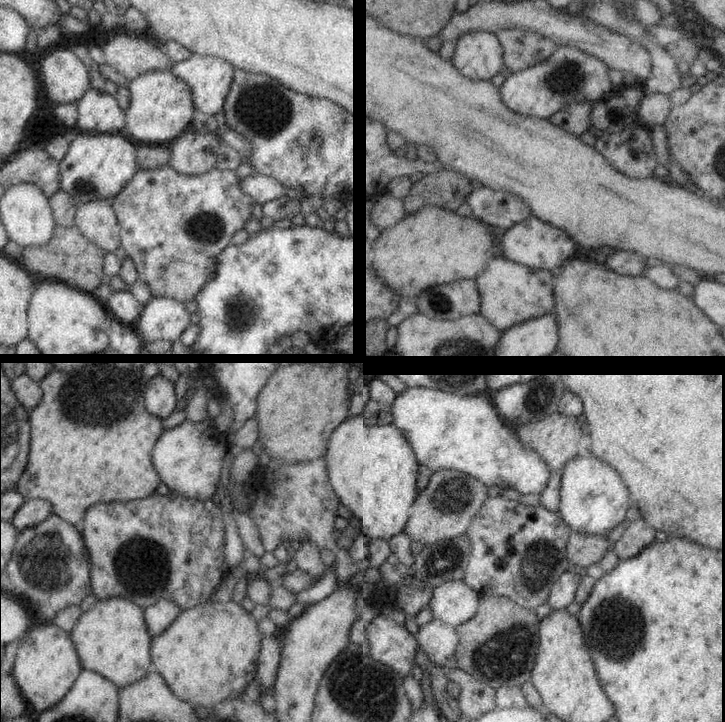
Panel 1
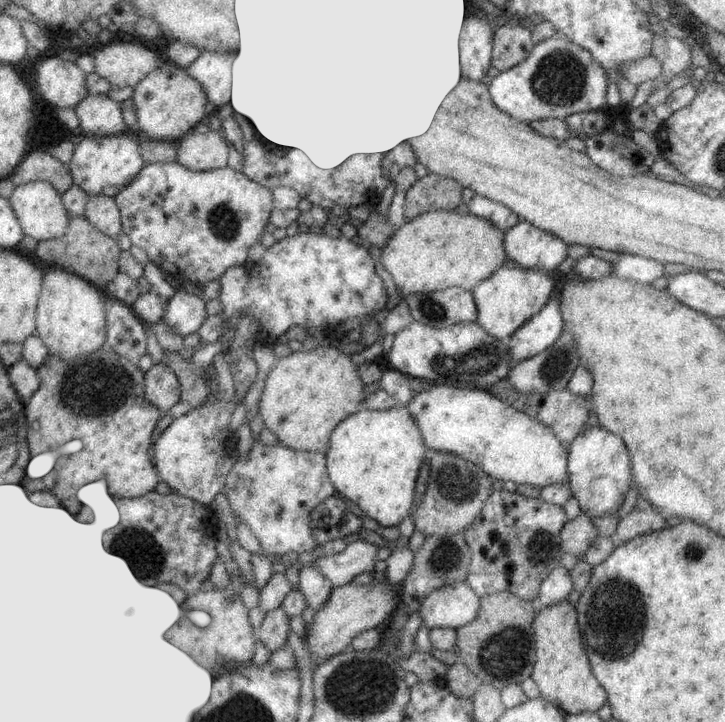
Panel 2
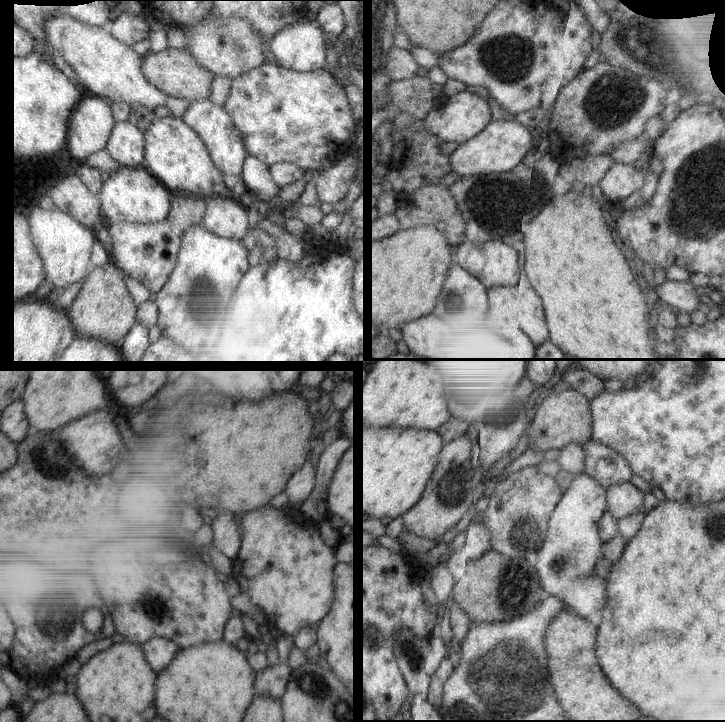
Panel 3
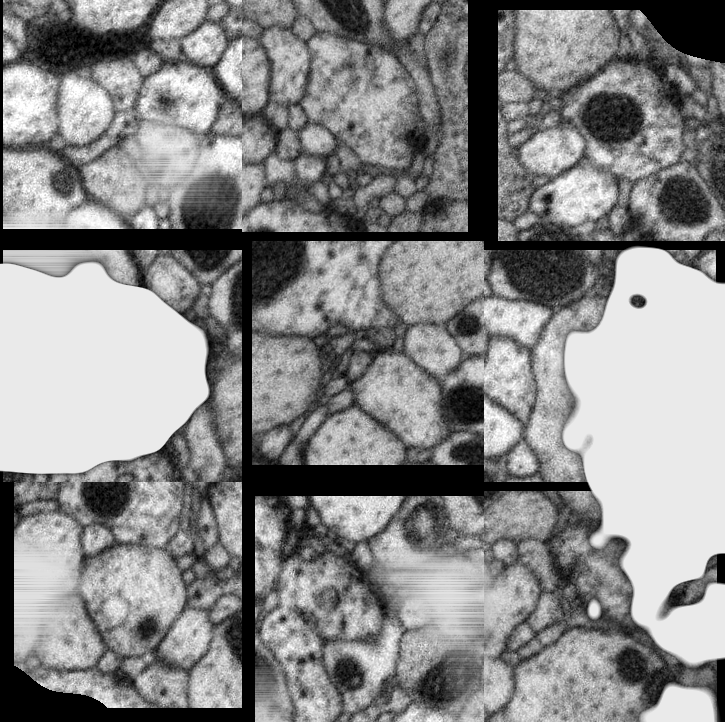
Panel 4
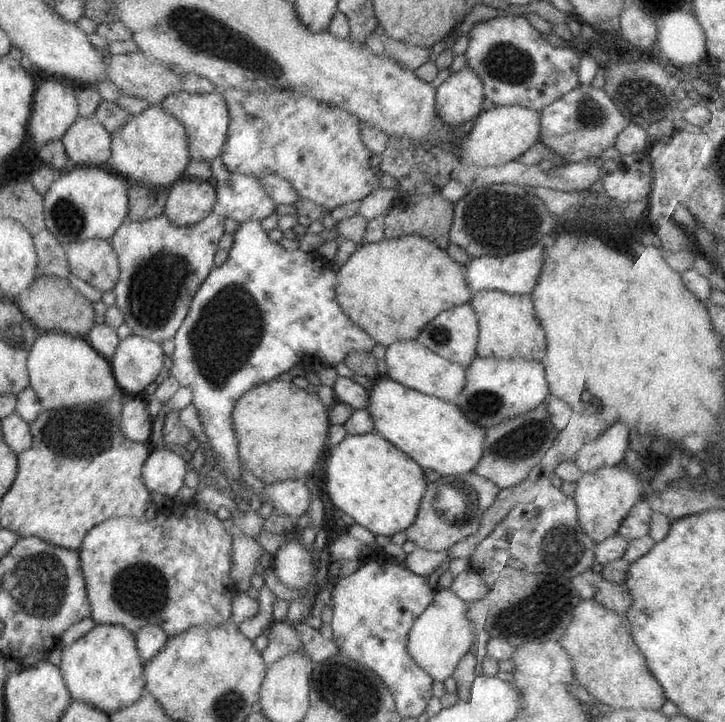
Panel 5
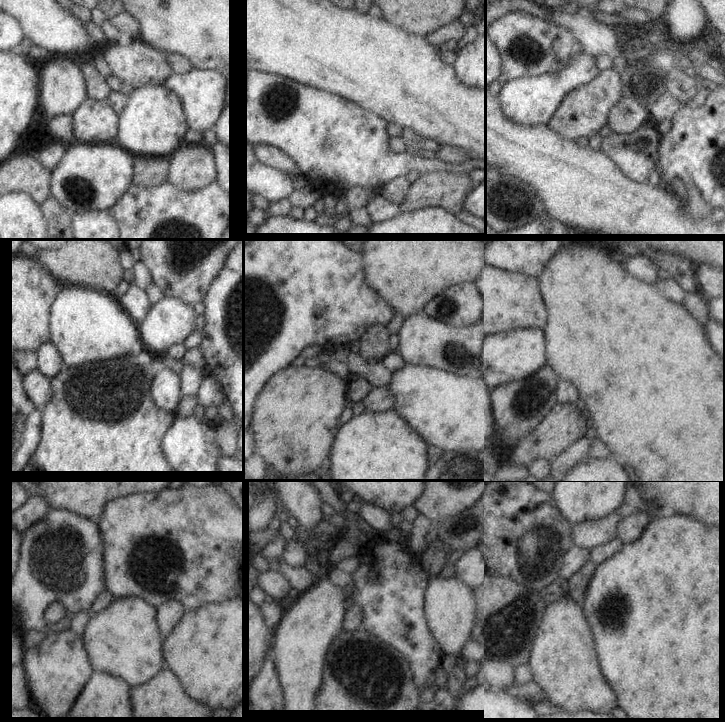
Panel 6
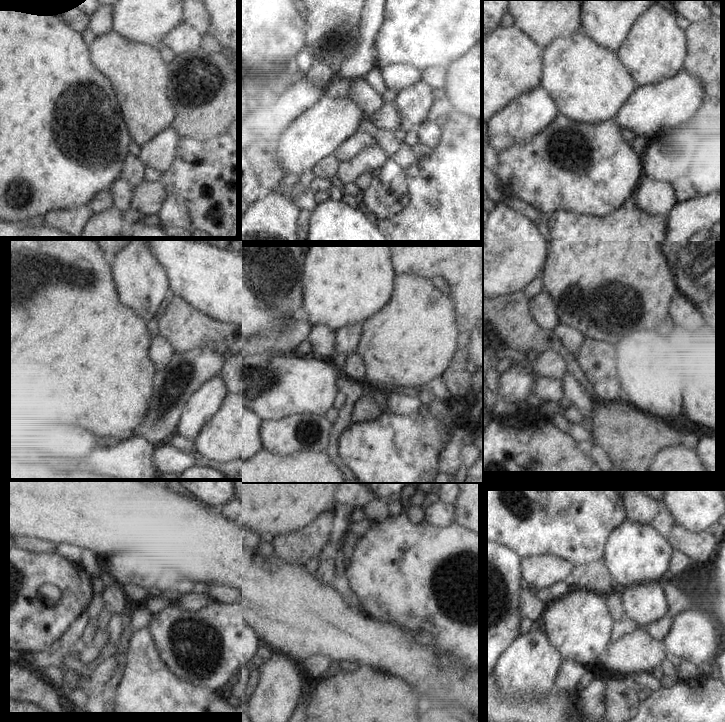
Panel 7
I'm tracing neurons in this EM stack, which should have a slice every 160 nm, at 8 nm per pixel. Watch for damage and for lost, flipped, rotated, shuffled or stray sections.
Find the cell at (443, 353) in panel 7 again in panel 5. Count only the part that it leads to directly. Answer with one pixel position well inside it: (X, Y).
(280, 426)

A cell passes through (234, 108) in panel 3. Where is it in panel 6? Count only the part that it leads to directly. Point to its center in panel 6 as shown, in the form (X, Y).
(338, 145)

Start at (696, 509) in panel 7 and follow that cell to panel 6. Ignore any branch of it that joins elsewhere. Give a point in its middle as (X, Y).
(19, 224)

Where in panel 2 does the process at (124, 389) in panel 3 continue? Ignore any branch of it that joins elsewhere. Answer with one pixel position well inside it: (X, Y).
(183, 314)

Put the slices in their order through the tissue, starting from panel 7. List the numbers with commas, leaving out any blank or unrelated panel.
7, 2, 1, 6, 5, 4, 3

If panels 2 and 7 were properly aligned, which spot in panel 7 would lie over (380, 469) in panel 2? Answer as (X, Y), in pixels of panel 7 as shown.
(339, 262)

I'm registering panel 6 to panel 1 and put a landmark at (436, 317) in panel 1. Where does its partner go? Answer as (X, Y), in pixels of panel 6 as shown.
(436, 320)

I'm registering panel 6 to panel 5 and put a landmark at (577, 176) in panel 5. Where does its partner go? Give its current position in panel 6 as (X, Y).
(584, 158)

